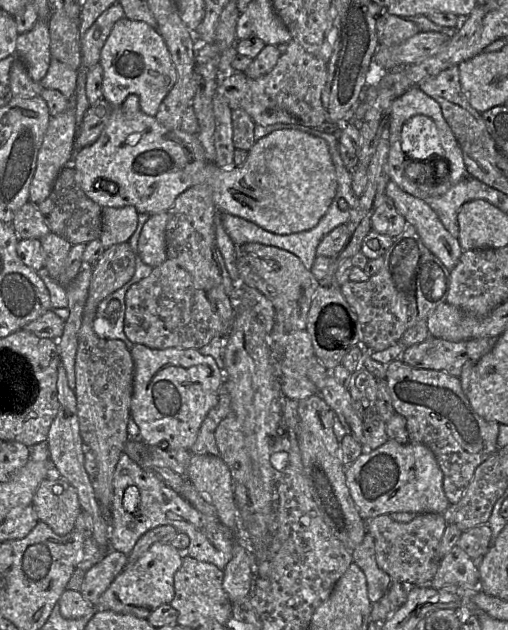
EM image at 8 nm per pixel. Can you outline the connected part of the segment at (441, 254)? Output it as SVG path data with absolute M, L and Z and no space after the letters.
M389 180L385 196L389 197L406 222L415 227L425 247L450 271L458 263L463 249L444 227L436 212L423 200L403 191Z

